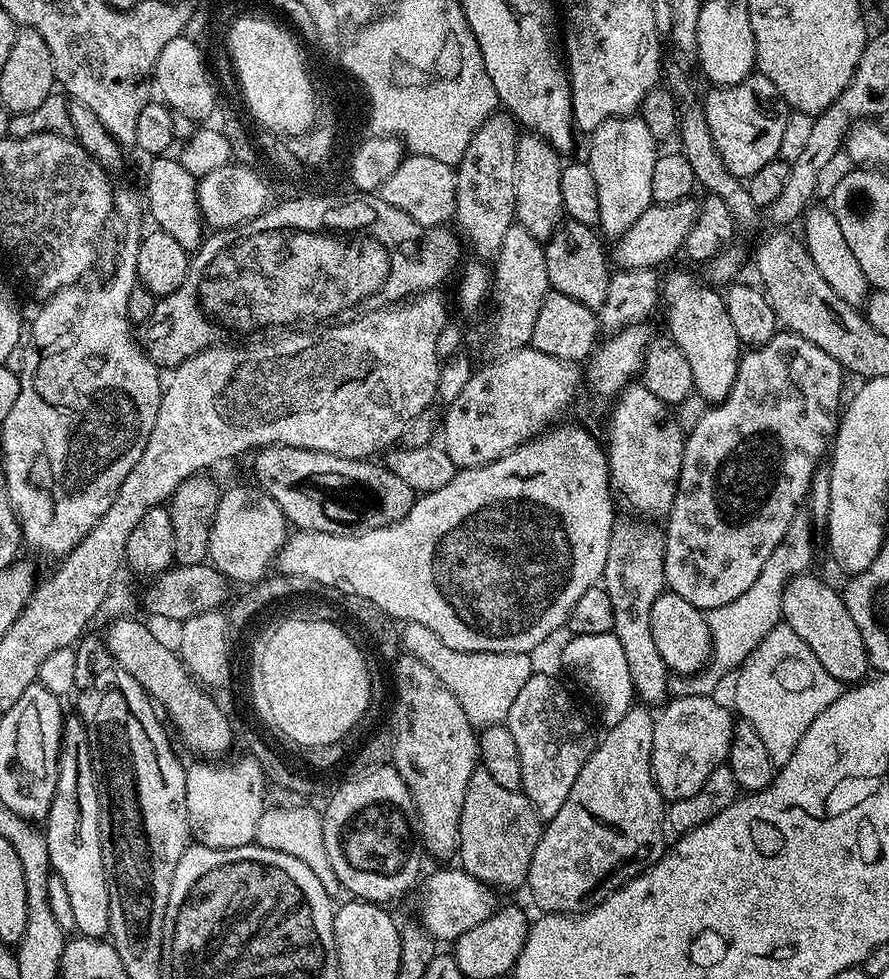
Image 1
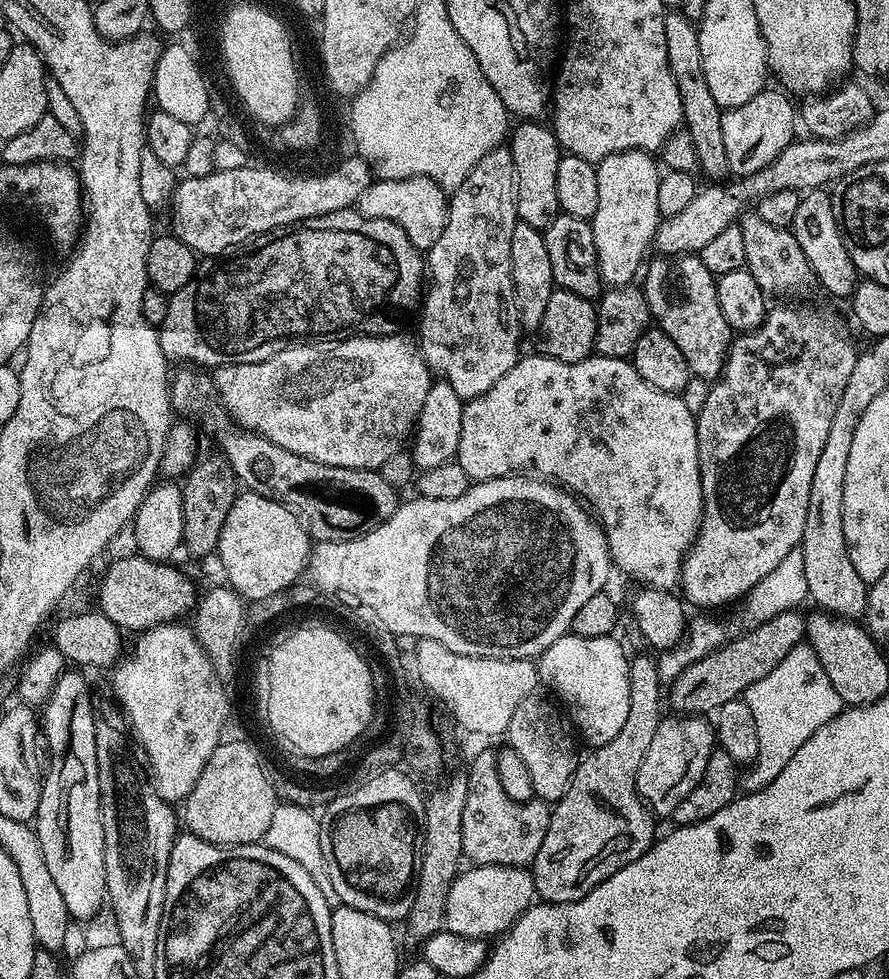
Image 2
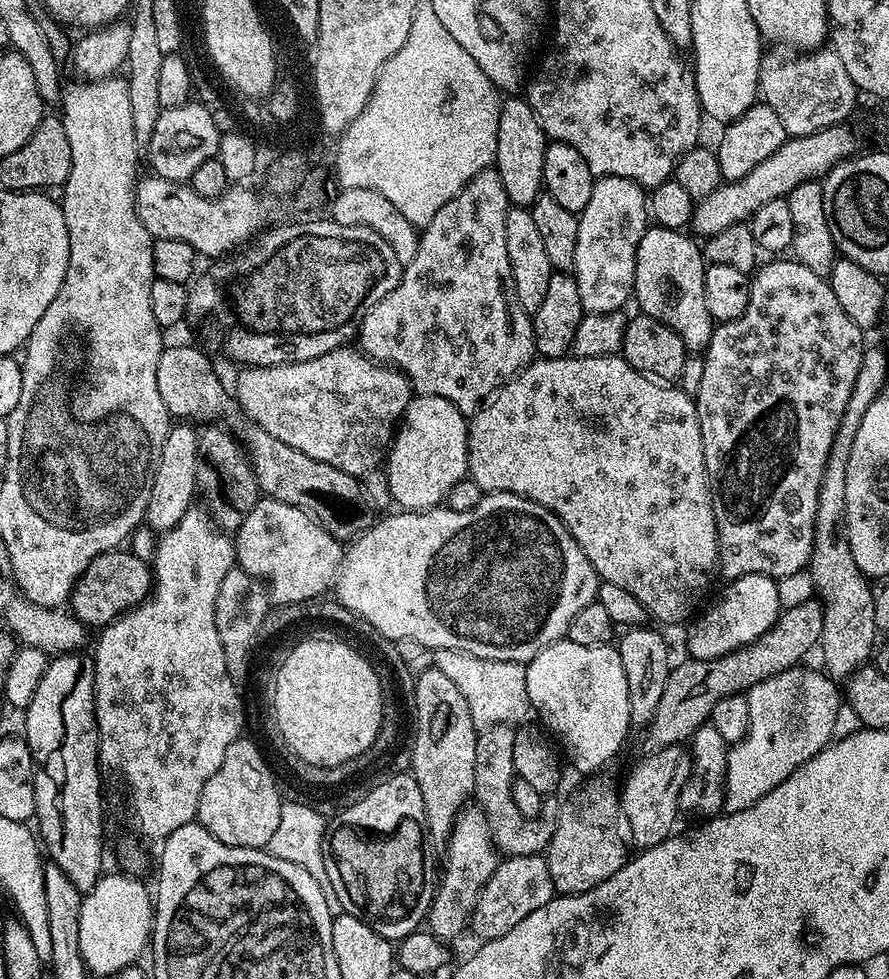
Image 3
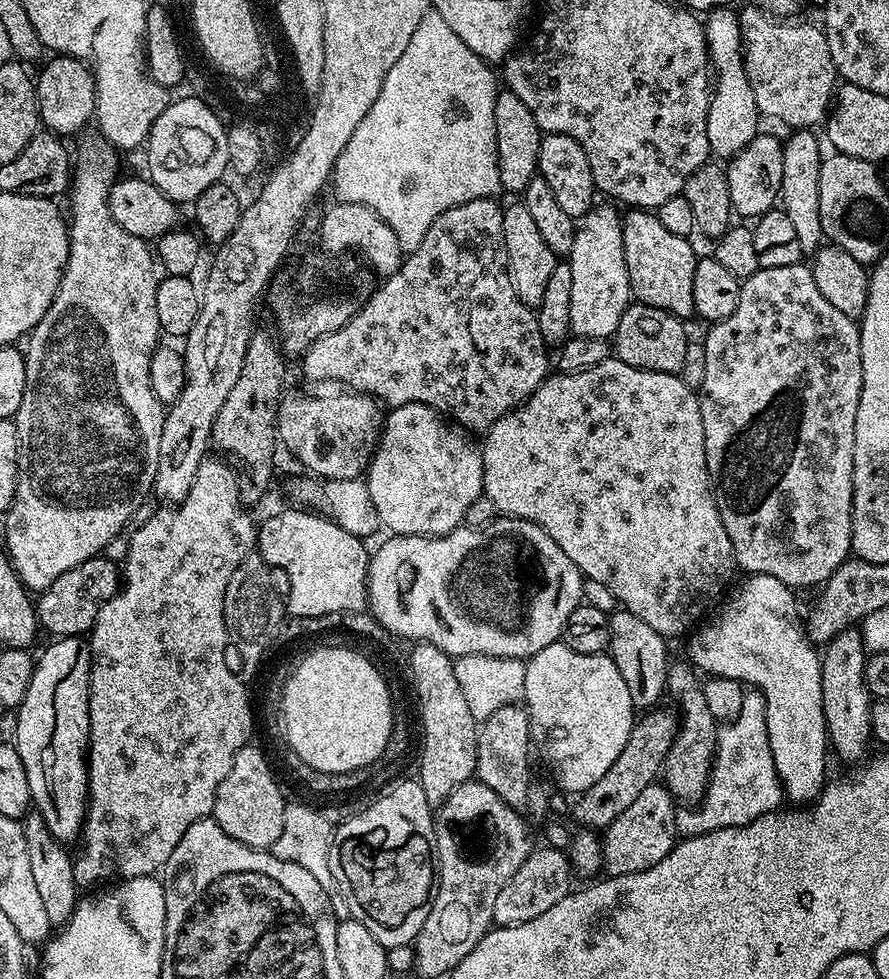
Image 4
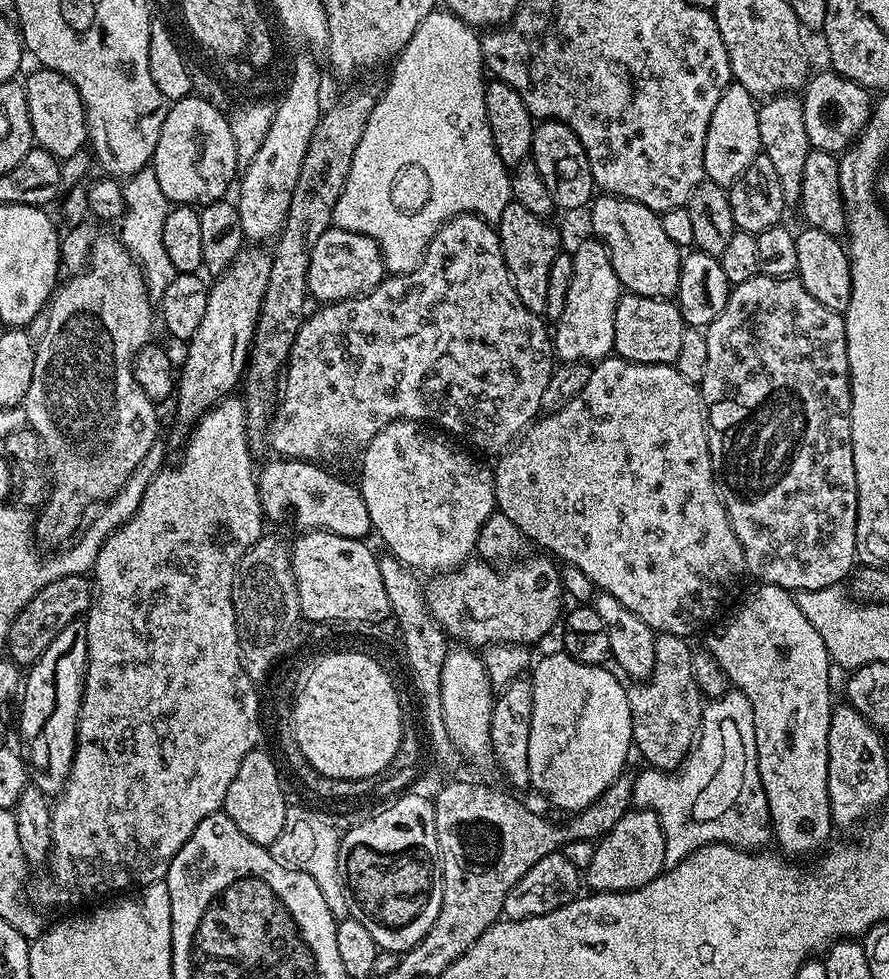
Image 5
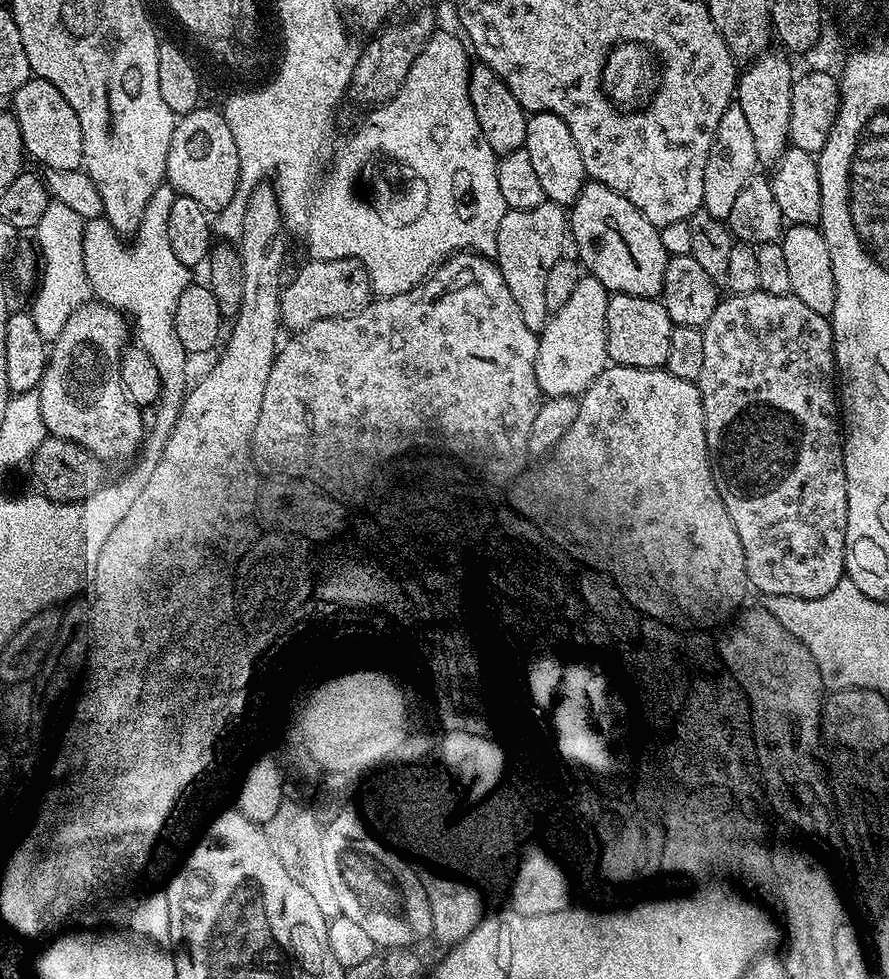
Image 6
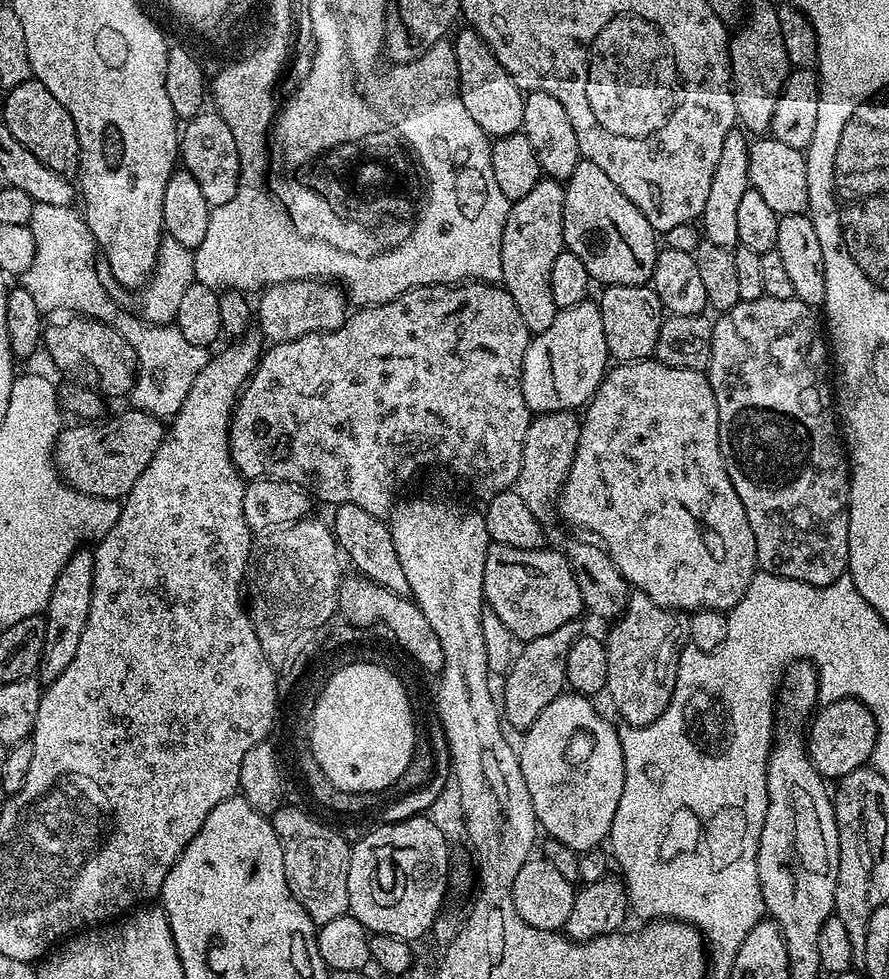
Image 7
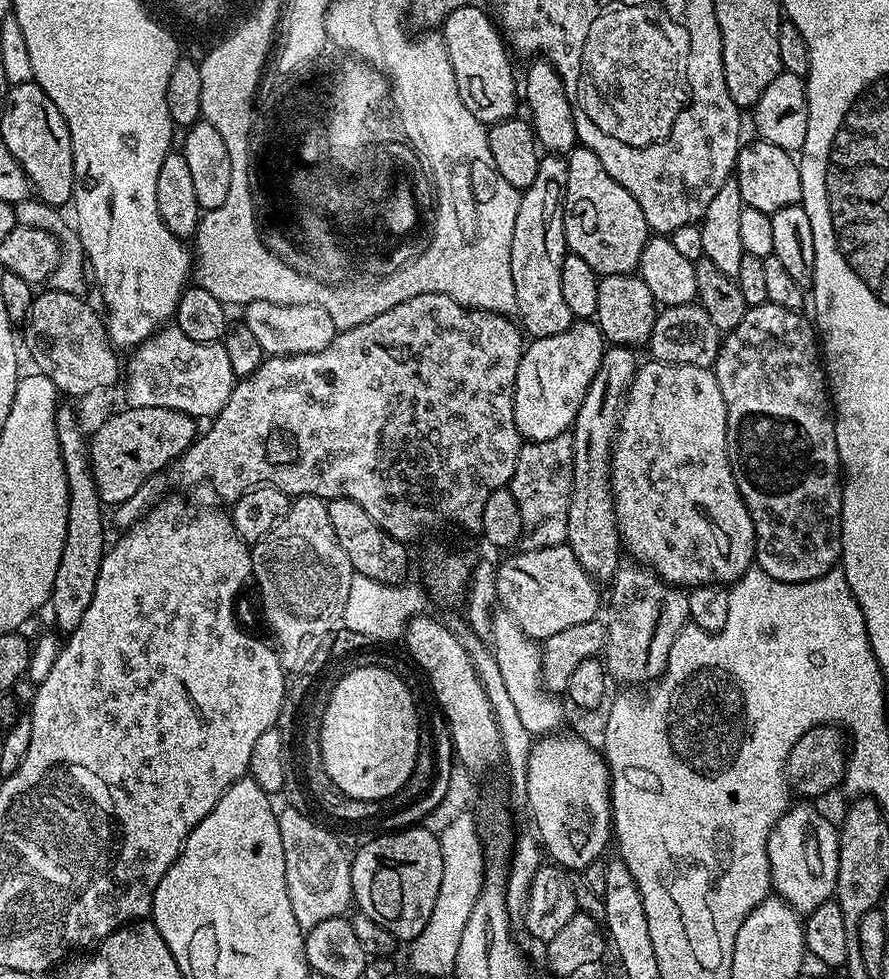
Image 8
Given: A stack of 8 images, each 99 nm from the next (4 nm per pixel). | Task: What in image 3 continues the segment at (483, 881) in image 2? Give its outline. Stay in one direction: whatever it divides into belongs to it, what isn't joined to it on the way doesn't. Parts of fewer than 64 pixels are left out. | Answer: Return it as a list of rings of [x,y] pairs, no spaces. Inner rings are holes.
[[[543,855],[509,856],[501,859],[494,874],[490,874],[484,891],[480,893],[476,909],[472,911],[471,931],[476,931],[481,941],[502,938],[502,934],[514,930],[514,926],[518,926],[518,922],[522,922],[526,914],[534,914],[538,906],[546,906],[546,902],[552,900],[555,892],[548,862]]]

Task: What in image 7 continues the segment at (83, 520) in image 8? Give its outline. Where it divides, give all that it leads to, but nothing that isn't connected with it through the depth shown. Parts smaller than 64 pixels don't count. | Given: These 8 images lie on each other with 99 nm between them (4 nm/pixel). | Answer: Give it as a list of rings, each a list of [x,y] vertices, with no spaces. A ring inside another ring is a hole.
[[[78,550],[62,566],[58,578],[54,582],[54,590],[48,599],[46,617],[48,621],[44,624],[44,644],[42,643],[42,659],[40,660],[39,675],[45,681],[51,682],[66,670],[66,666],[74,658],[75,652],[78,651],[78,642],[82,642],[82,630],[86,630],[86,618],[90,614],[90,598],[92,597],[92,583],[94,582],[94,555],[91,551]]]

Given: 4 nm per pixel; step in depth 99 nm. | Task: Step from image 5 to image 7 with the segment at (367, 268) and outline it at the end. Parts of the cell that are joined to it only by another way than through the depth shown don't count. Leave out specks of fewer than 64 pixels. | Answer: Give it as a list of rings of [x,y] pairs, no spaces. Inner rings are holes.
[[[327,279],[291,280],[290,282],[282,282],[281,284],[268,285],[267,288],[259,293],[258,328],[259,324],[261,328],[259,331],[265,337],[268,335],[270,338],[269,341],[272,342],[302,338],[311,332],[332,332],[335,328],[344,324],[350,312],[350,308],[344,305],[344,302],[346,303],[345,293],[343,291],[340,293],[335,286],[337,286],[335,283],[329,282]]]

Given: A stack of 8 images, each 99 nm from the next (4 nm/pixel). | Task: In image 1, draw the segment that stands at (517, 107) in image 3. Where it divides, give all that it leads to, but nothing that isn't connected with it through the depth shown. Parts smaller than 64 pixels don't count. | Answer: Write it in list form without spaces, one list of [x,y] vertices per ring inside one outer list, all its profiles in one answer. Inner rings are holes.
[[[530,131],[517,135],[514,170],[516,171],[516,218],[515,223],[526,226],[534,238],[542,242],[556,233],[565,219],[562,206],[562,184],[560,170],[561,153],[552,149],[540,136]]]

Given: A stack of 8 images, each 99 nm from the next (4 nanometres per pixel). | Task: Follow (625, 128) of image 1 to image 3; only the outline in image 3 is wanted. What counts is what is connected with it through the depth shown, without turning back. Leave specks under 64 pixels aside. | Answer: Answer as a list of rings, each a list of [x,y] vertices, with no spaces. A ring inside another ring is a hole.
[[[617,176],[599,177],[592,185],[590,202],[586,202],[586,210],[579,214],[578,246],[574,250],[574,275],[578,294],[582,294],[582,306],[585,313],[606,314],[621,311],[627,300],[634,296],[634,270],[638,242],[642,242],[642,234],[650,227],[648,215],[648,196],[645,189],[630,178]]]

